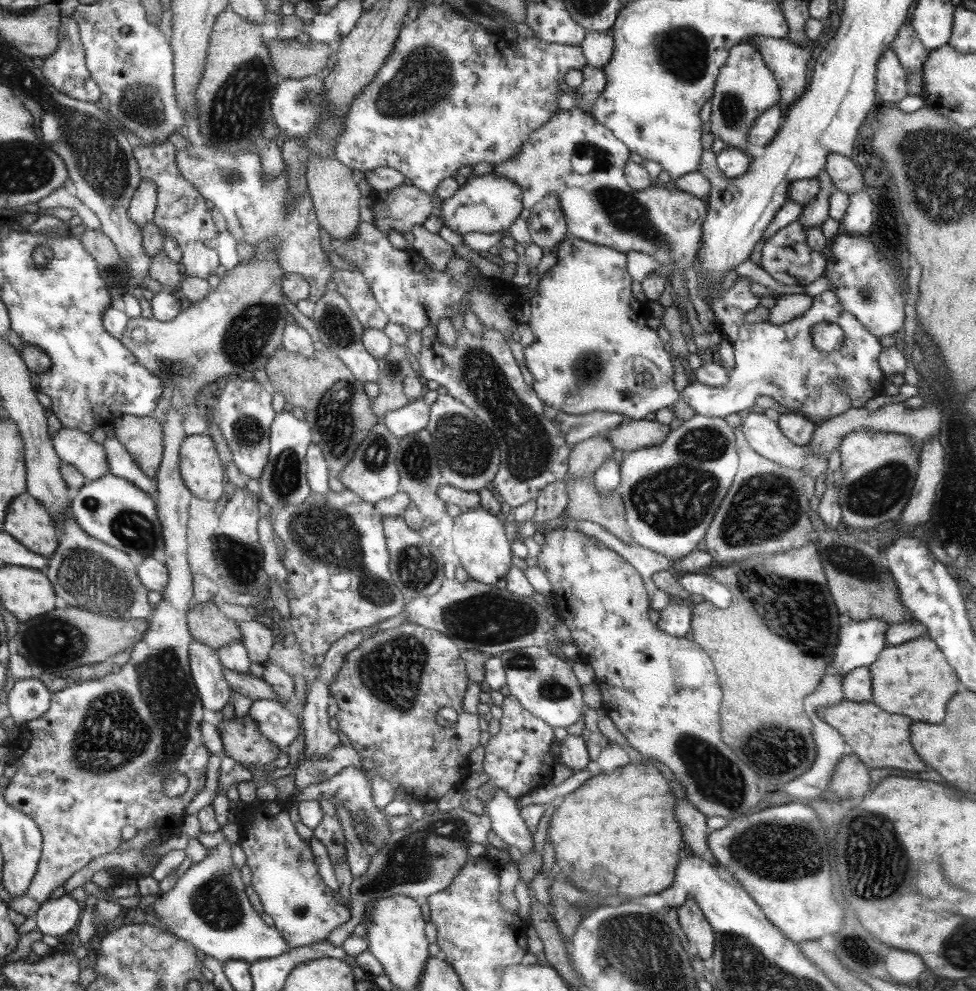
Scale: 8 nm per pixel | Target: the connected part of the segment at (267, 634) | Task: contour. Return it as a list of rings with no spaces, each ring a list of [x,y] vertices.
[[[254,619],[250,622],[240,622],[238,626],[243,637],[241,643],[247,649],[250,661],[265,664],[269,659],[269,653],[275,650],[276,629],[262,625]]]

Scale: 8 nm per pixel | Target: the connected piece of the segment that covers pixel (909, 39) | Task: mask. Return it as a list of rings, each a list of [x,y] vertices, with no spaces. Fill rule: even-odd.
[[[905,24],[898,31],[897,38],[894,39],[890,47],[897,53],[907,73],[916,72],[924,64],[924,60],[927,60],[930,53],[922,44],[913,25],[910,24]]]

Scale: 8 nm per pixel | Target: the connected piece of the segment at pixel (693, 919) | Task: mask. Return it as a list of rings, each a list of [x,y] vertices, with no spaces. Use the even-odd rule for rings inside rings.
[[[688,898],[677,909],[681,929],[692,944],[698,948],[698,957],[708,960],[716,950],[716,930],[702,912],[701,906],[694,899]]]

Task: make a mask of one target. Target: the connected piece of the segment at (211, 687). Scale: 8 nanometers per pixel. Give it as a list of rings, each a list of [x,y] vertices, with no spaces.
[[[194,642],[189,647],[189,660],[203,708],[215,713],[222,711],[226,704],[232,702],[232,690],[224,678],[225,668],[220,663],[217,650]]]

